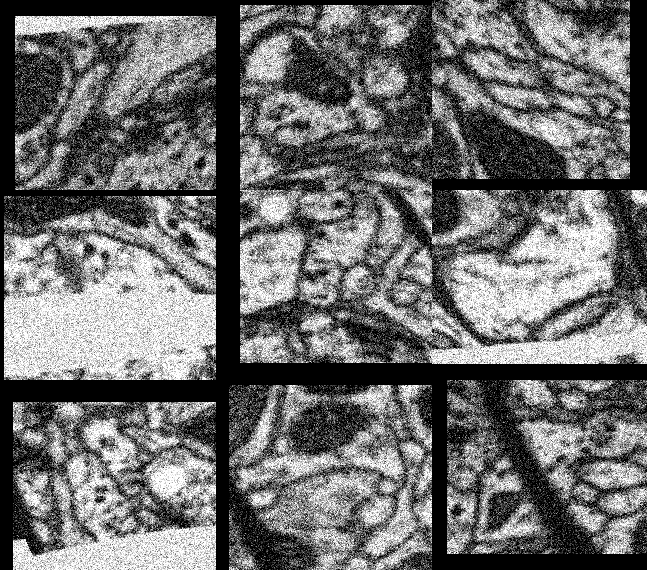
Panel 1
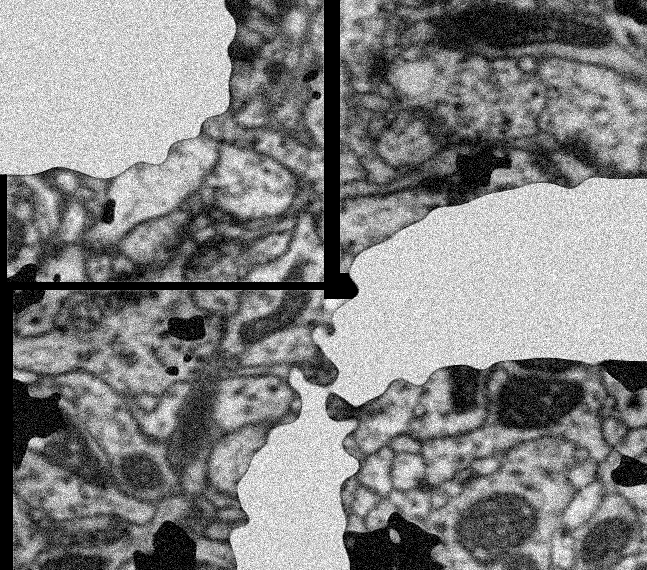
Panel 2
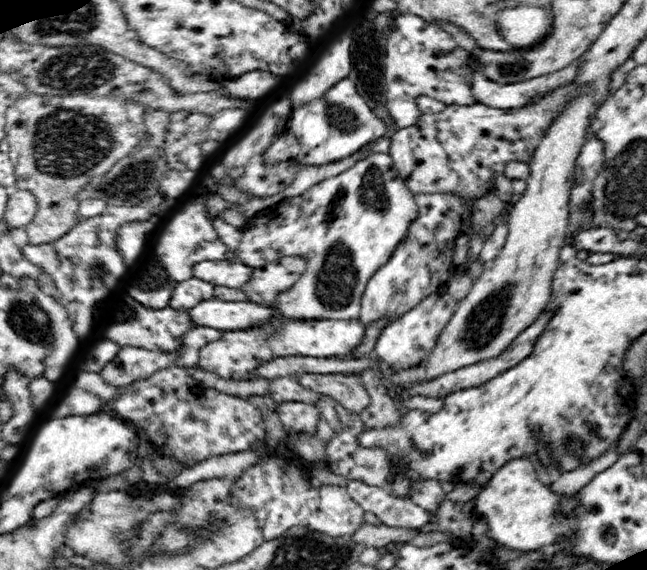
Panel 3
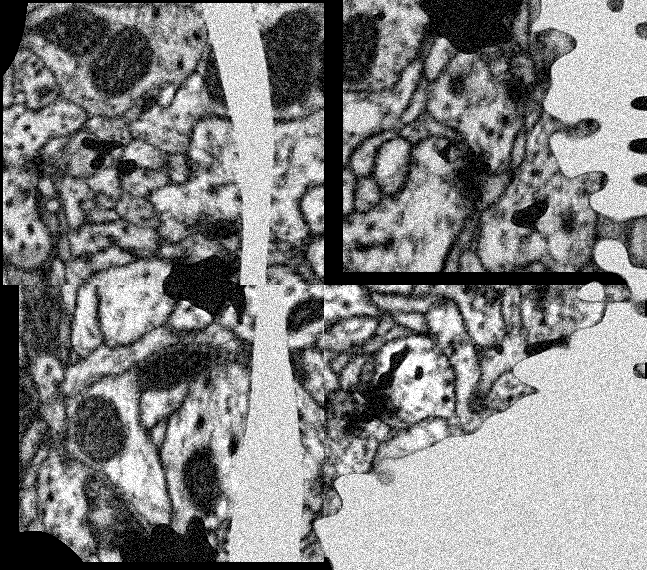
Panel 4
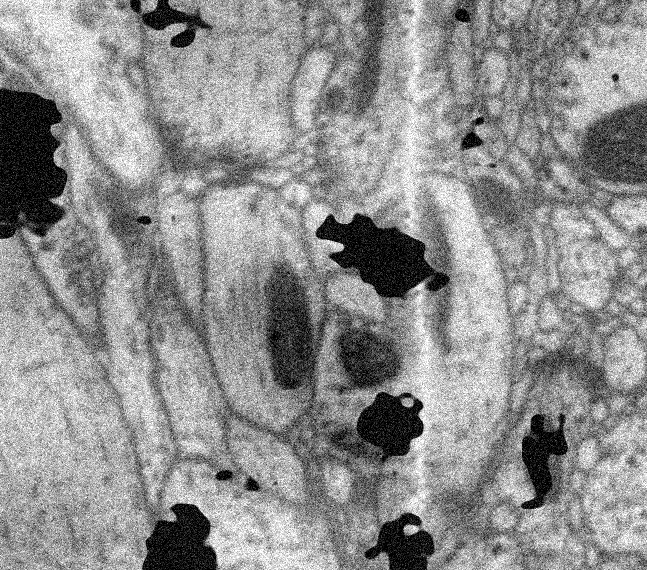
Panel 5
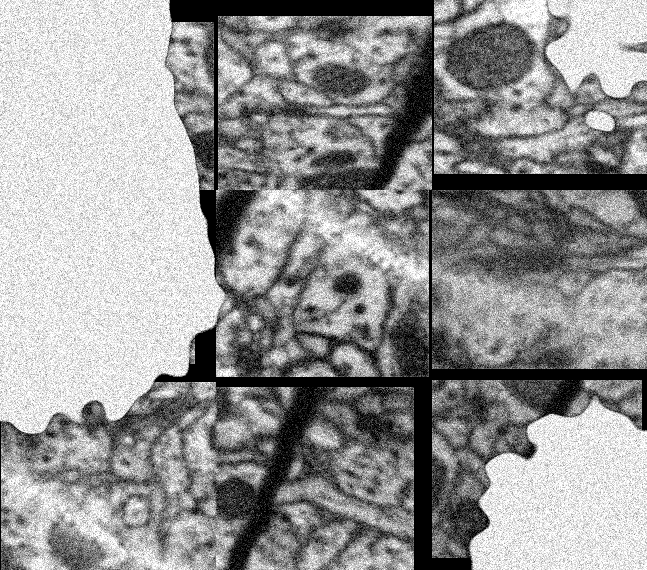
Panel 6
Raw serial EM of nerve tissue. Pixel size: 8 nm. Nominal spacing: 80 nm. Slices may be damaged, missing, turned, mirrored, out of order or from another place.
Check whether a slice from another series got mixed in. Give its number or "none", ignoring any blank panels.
5

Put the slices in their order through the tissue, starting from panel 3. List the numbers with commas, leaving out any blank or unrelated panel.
3, 1, 2, 4, 6

